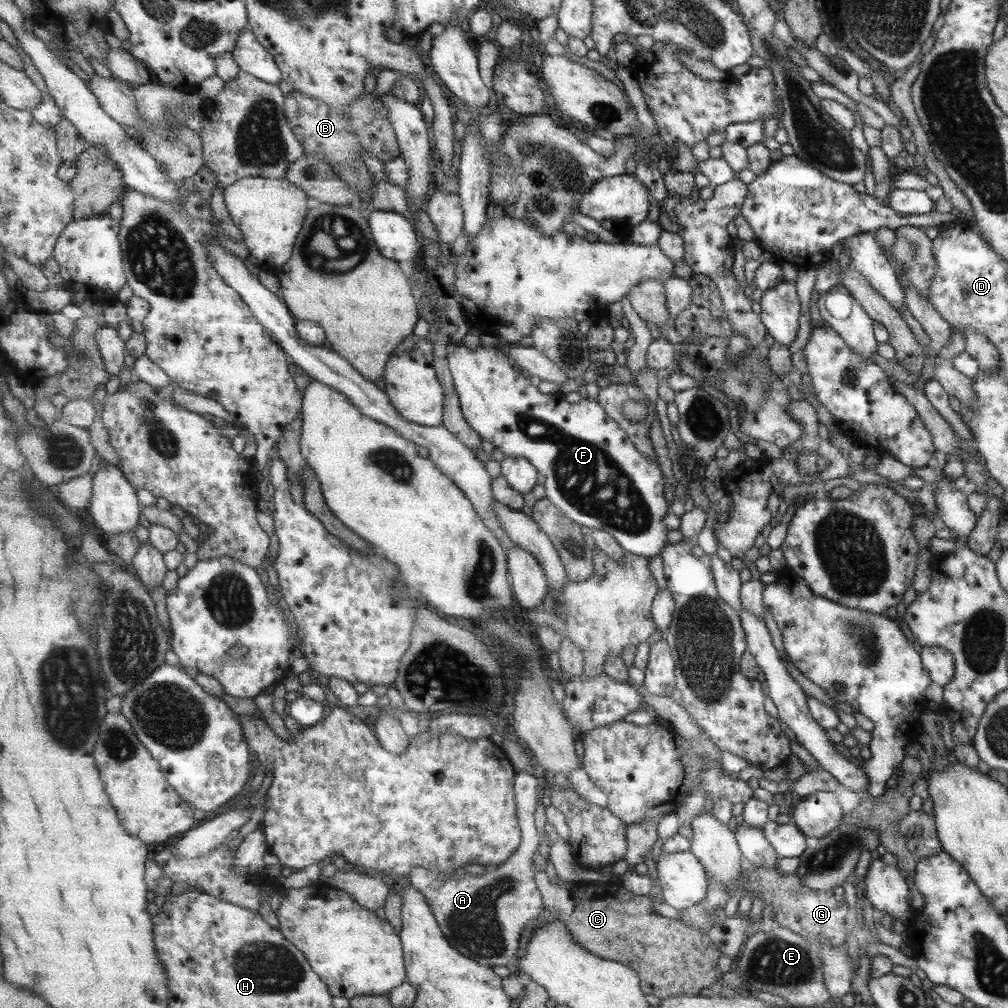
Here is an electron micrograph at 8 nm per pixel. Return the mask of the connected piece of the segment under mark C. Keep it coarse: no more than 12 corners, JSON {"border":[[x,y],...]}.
{"border":[[609,881],[559,918],[644,995],[698,996],[722,973],[706,933]]}

